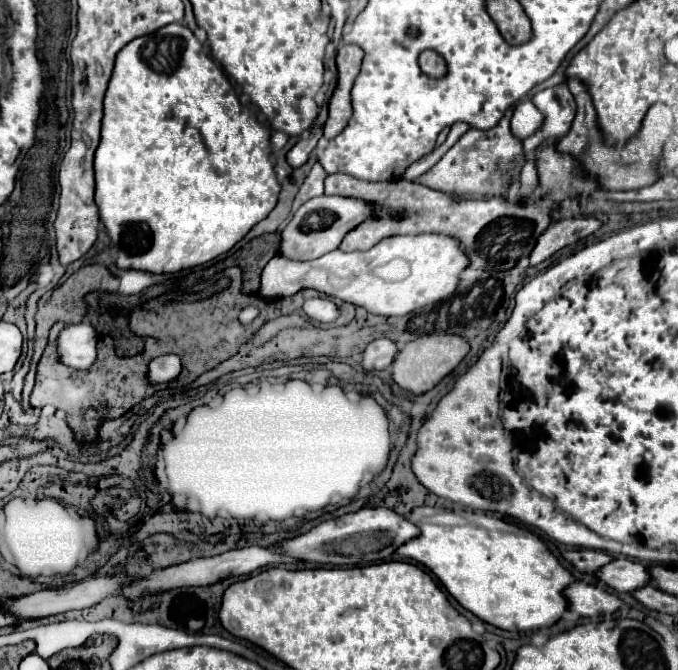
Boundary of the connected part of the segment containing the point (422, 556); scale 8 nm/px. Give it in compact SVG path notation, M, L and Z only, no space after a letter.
M418 507L412 511L410 521L420 527L422 535L410 543L404 543L398 553L426 565L464 609L506 631L550 627L564 615L568 609L564 591L576 579L560 565L540 537L518 529L514 523L508 527L502 519L476 513L472 513L468 519L470 523L462 527L422 521L434 513L438 511L432 507Z

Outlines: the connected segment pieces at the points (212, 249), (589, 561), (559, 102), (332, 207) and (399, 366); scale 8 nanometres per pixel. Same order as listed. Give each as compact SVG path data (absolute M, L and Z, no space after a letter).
M170 23L152 35L144 35L130 41L116 57L114 75L110 79L106 99L104 99L102 139L94 159L96 203L100 209L100 219L108 229L108 235L116 249L116 265L122 269L138 269L138 271L150 271L150 273L176 273L180 269L202 265L230 251L256 223L266 219L278 203L280 183L276 179L276 171L274 171L274 163L270 161L270 155L272 155L270 127L258 123L256 115L240 103L234 87L224 77L222 69L208 57L208 53L204 53L204 45L196 39L196 35L186 25Z
M574 549L564 553L564 559L568 559L578 571L582 573L596 573L604 565L608 565L614 557L602 551L592 551L592 549Z
M566 83L536 93L532 101L546 115L546 123L538 135L524 141L526 157L530 155L530 151L534 151L542 143L542 139L552 137L552 135L566 135L576 115L576 103Z
M340 195L314 197L296 211L296 215L288 223L288 227L282 231L282 255L292 261L318 259L324 253L338 249L344 235L348 231L352 231L354 227L358 227L360 223L364 223L366 219L376 219L376 217L384 217L384 215L394 217L396 213L390 209L384 209L384 207L376 207L364 199L350 199L350 197L340 197Z
M444 333L420 335L418 339L406 343L398 351L398 355L394 359L394 367L392 367L392 381L402 391L422 395L426 391L430 391L434 385L438 385L438 381L442 377L446 377L466 357L468 349L470 349L468 343L458 335L444 335Z

